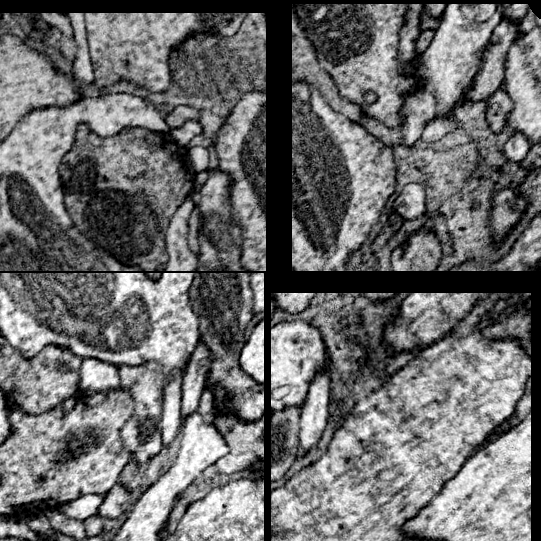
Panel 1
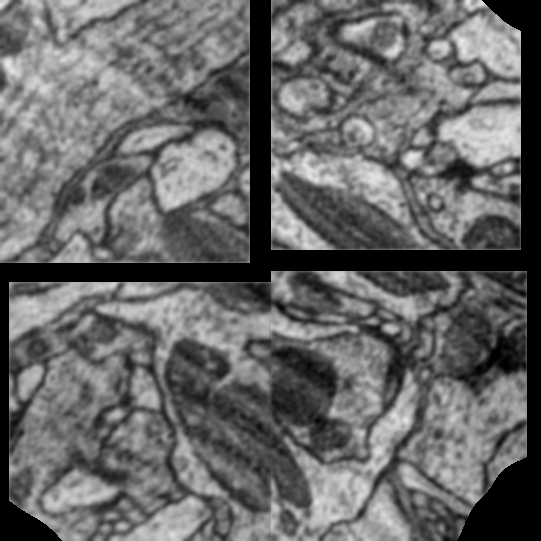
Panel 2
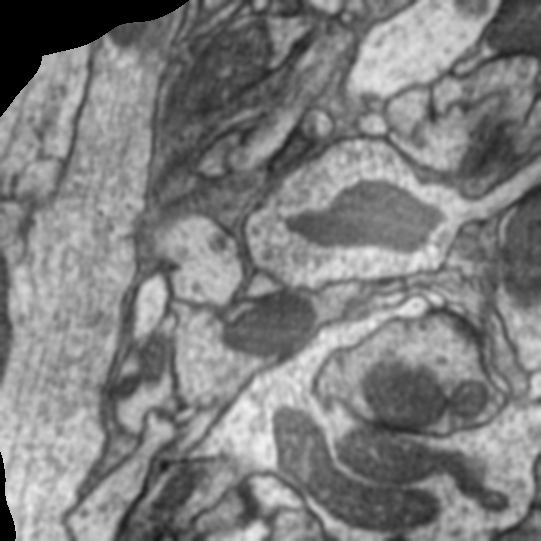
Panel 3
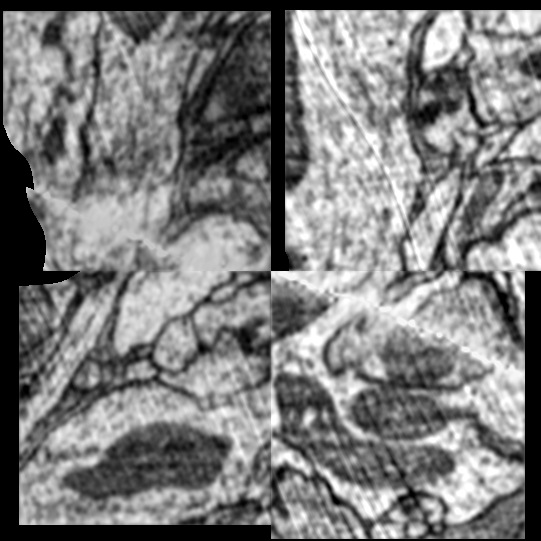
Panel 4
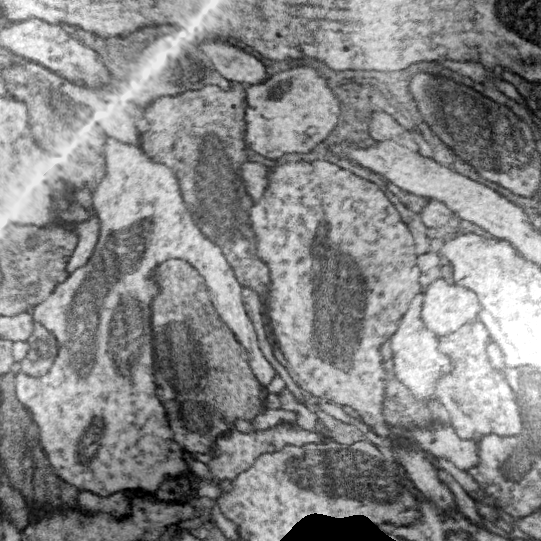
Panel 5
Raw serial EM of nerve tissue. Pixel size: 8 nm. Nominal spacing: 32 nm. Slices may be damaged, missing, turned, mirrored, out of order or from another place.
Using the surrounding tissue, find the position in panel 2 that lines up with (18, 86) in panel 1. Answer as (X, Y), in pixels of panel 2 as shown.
(379, 531)

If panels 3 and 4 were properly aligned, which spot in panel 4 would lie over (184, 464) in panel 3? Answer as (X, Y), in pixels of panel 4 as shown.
(493, 165)

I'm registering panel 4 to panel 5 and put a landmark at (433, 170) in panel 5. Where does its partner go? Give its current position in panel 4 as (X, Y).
(44, 376)

